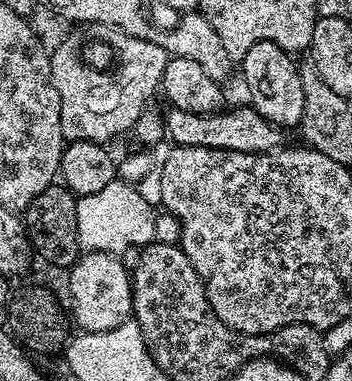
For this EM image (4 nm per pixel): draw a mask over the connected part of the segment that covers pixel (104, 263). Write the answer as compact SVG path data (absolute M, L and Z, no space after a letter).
M86 251L69 266L71 305L69 308L72 310L73 324L79 330L87 333L110 331L131 320L134 312L134 292L130 286L132 273L128 265L122 261L125 260L121 256L112 253Z

